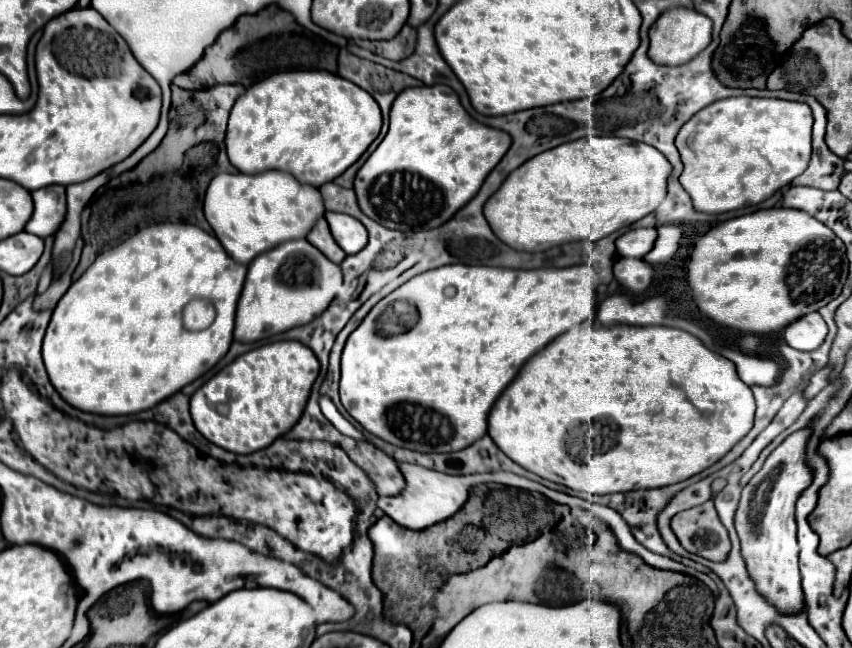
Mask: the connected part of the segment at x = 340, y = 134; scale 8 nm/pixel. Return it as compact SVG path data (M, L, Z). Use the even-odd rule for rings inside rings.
M290 70L254 83L236 99L228 121L226 149L230 163L242 173L278 169L294 175L304 185L320 187L342 175L378 137L380 127L382 115L378 103L358 85L324 70Z

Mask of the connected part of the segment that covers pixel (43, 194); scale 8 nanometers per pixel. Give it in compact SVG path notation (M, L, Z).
M50 185L32 193L34 213L26 223L26 231L38 237L54 235L66 215L66 187Z

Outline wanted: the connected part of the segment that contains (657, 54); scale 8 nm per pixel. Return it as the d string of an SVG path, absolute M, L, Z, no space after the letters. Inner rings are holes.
M674 7L664 11L658 21L650 27L650 49L648 57L658 63L658 65L684 65L696 55L700 55L708 45L710 45L710 35L712 35L712 23L706 19L706 15L694 11L694 9L684 9L684 7Z

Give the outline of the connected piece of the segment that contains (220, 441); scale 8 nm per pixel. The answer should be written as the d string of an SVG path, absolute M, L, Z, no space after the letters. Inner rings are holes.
M298 341L262 345L234 359L190 397L192 421L210 443L232 453L254 453L300 419L318 371L316 355Z

